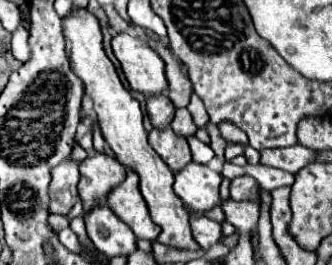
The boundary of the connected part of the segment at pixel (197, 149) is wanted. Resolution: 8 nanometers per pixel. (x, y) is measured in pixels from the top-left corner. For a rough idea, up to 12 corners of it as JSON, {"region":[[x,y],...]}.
{"region":[[189,137],[195,163],[207,165],[215,157],[213,149],[197,137]]}

